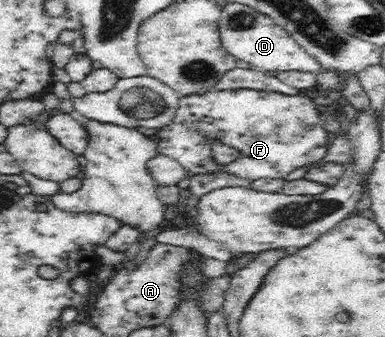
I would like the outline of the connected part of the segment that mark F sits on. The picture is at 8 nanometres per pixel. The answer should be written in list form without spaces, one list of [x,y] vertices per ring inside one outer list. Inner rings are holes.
[[[246,89],[216,90],[204,95],[180,97],[172,124],[157,129],[153,139],[157,145],[157,152],[177,160],[187,169],[187,174],[192,174],[192,172],[200,174],[200,172],[214,170],[216,165],[212,161],[211,154],[215,146],[234,148],[238,150],[238,158],[232,164],[228,164],[225,169],[251,181],[258,178],[284,179],[287,174],[298,168],[323,160],[329,148],[328,132],[324,128],[317,106],[311,99]]]

